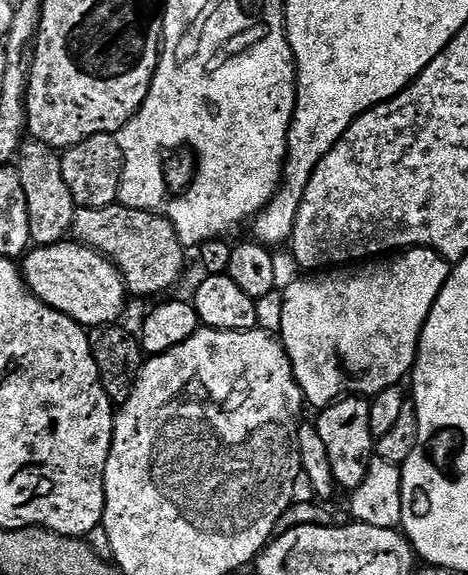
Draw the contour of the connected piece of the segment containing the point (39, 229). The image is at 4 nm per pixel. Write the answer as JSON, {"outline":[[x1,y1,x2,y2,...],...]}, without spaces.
{"outline":[[26,142,16,153,16,167,28,208,31,241,38,246,63,243,74,221,76,205,68,186,64,186,59,153,44,144]]}

